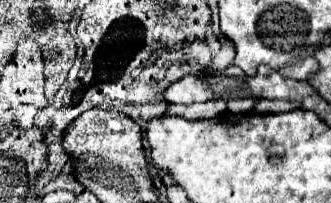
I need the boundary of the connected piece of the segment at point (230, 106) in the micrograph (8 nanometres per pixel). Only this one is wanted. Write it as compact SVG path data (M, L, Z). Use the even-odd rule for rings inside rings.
M254 97L231 100L227 103L227 109L231 114L245 114L253 110L256 101Z

